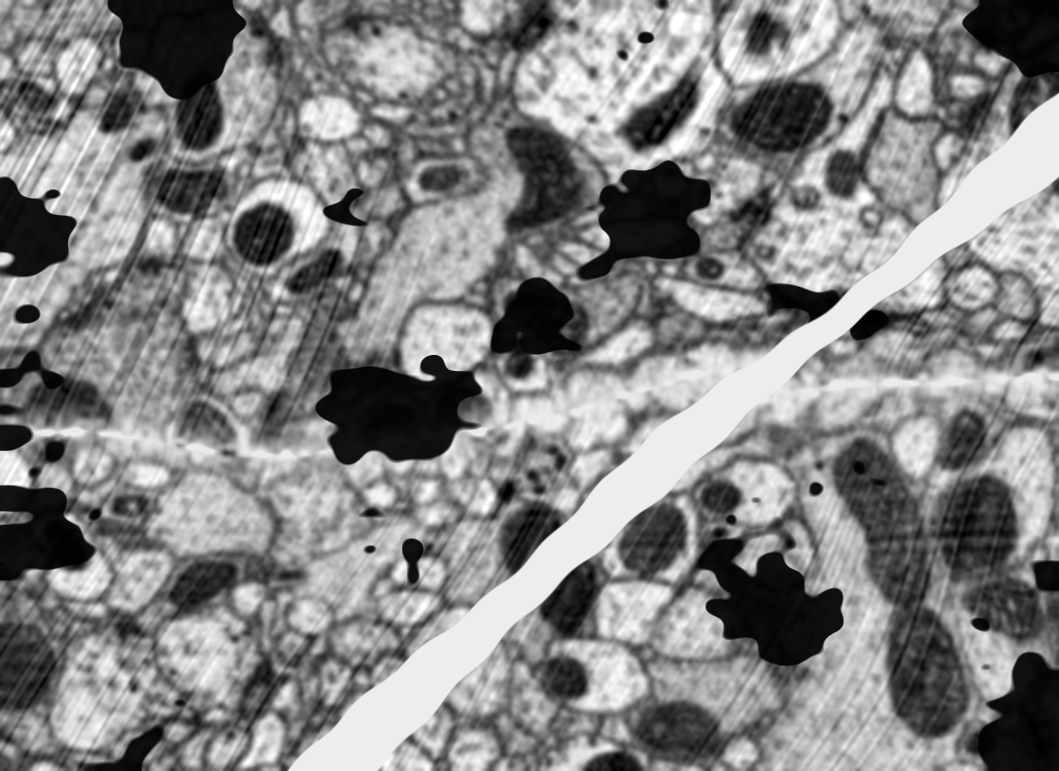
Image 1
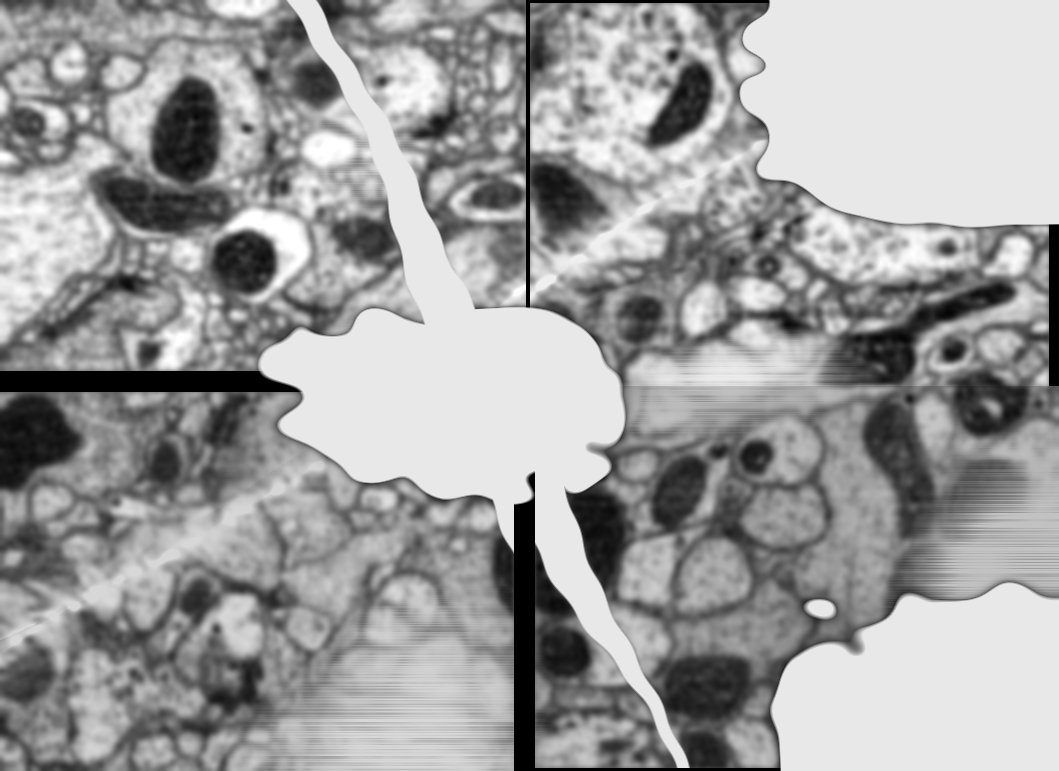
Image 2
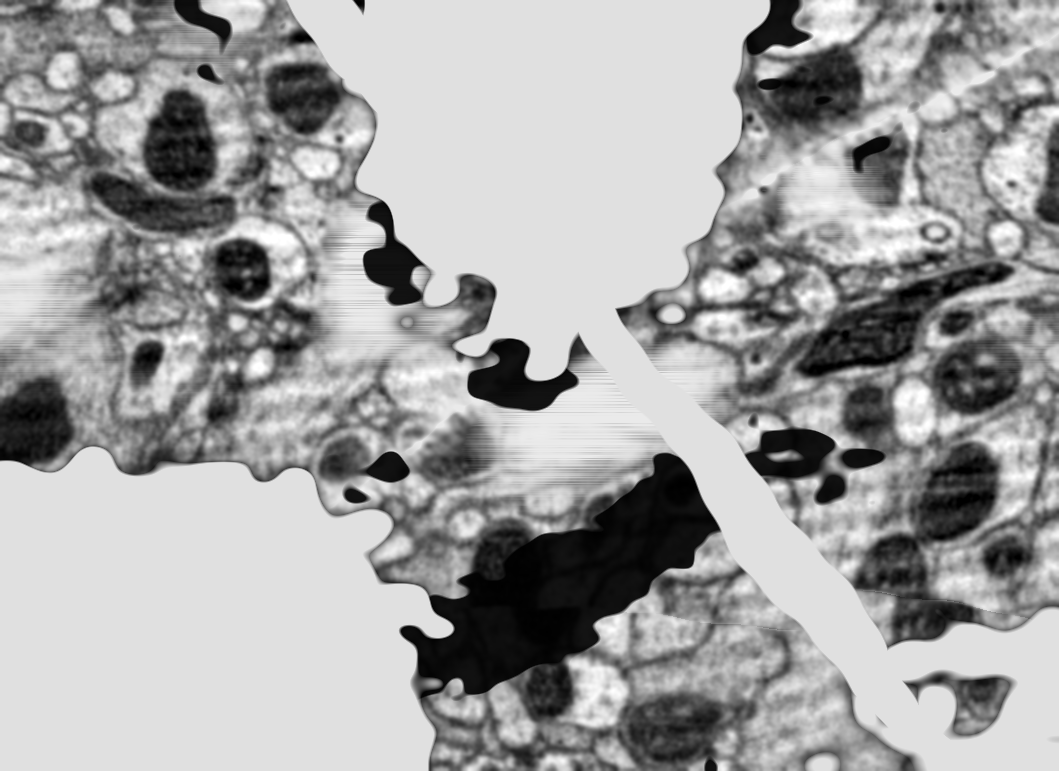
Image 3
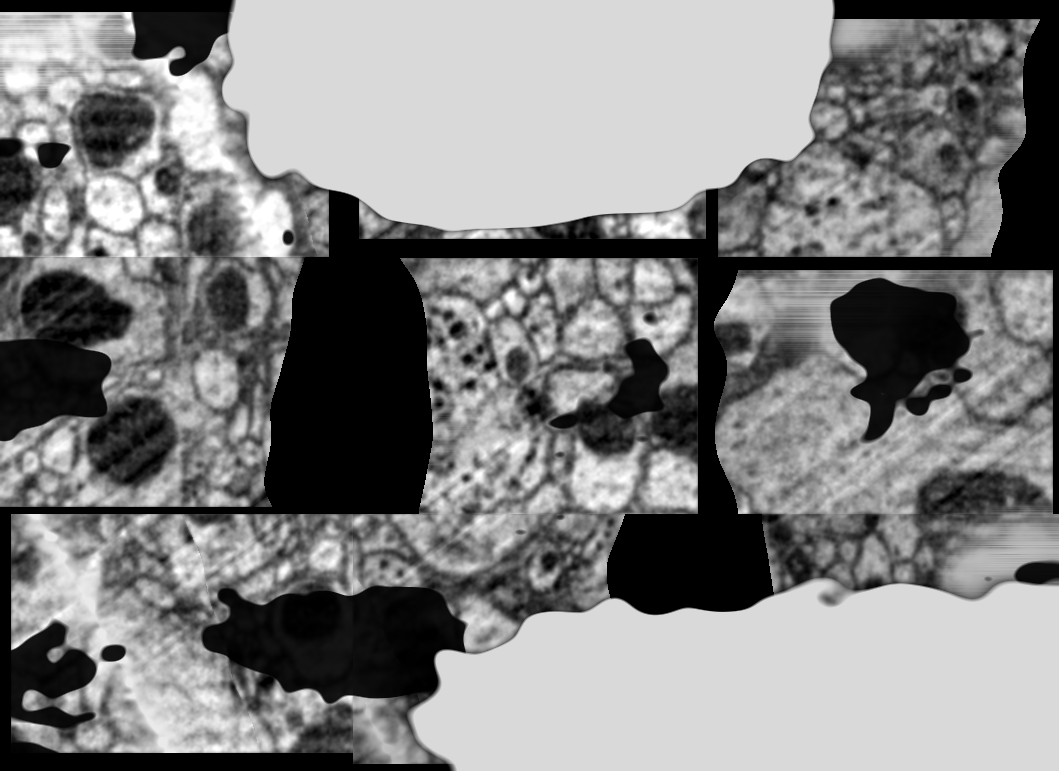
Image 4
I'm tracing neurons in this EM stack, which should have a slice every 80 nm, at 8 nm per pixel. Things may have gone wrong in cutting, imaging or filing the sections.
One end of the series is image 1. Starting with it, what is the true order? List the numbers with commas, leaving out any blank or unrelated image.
1, 2, 3, 4

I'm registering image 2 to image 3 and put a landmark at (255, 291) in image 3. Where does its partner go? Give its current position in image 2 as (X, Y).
(257, 283)

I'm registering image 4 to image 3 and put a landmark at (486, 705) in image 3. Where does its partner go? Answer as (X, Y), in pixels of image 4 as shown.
(588, 360)

